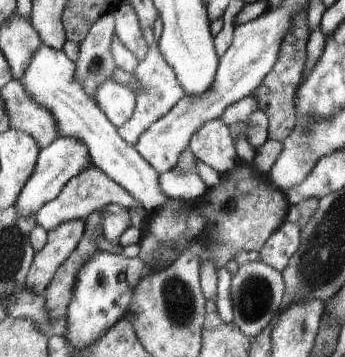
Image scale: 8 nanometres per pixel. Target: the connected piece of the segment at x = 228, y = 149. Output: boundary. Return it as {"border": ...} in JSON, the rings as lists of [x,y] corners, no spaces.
{"border":[[[218,119],[198,128],[189,142],[191,153],[221,175],[228,174],[239,163],[229,126]]]}

